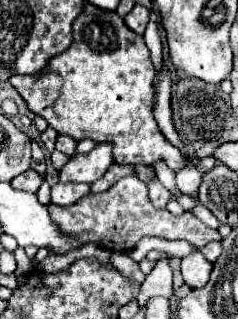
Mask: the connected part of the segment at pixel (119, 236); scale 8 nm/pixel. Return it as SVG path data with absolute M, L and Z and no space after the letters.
M122 177L118 183L114 183L104 193L90 193L82 197L82 201L70 205L70 207L58 207L48 205L48 211L52 219L60 225L64 233L74 233L82 243L96 243L100 247L106 247L110 251L132 251L134 245L142 237L162 237L162 239L186 239L190 245L202 249L210 241L222 241L220 233L216 229L206 227L198 217L192 213L182 213L180 217L172 215L166 209L156 209L150 205L148 199L148 187L136 177Z

